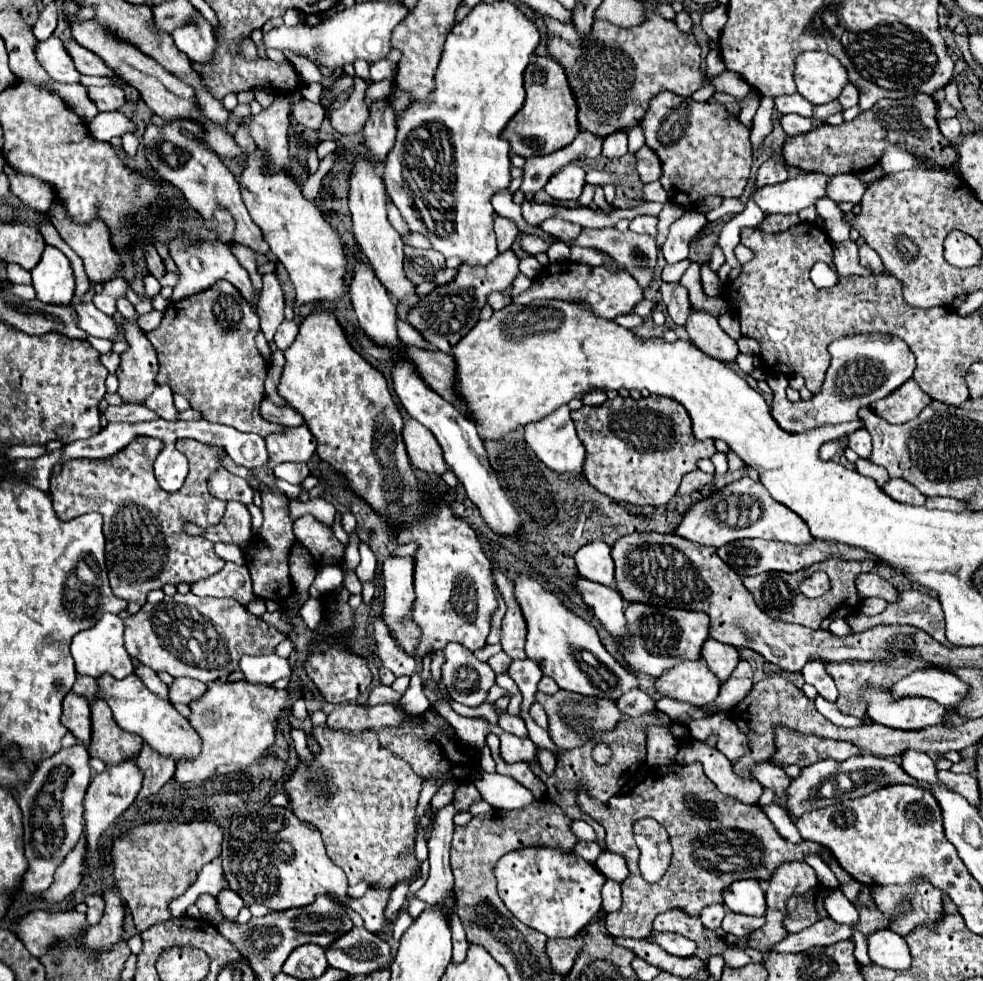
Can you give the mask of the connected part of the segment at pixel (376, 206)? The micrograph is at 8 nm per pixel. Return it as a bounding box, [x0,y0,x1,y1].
[350,158,420,312]

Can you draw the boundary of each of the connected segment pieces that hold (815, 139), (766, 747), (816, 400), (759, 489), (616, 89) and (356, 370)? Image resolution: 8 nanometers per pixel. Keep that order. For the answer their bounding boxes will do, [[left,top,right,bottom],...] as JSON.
[[782,94,956,174],[728,678,858,780],[768,334,916,432],[676,478,812,548],[544,12,704,136],[278,310,498,658]]

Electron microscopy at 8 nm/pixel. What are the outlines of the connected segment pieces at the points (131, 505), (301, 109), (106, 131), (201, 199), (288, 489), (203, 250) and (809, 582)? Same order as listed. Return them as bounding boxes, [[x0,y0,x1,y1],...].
[[50,436,226,606],[292,100,326,130],[88,112,136,140],[142,122,268,254],[272,474,300,500],[168,238,260,308],[800,572,830,598]]

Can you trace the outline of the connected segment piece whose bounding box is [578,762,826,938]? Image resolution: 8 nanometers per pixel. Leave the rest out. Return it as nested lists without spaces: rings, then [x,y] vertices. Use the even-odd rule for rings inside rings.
[[[700,762],[688,764],[688,766],[680,766],[680,764],[672,764],[672,766],[662,766],[652,770],[638,786],[634,786],[632,790],[612,796],[606,804],[596,802],[592,798],[588,798],[584,792],[580,792],[580,806],[586,814],[590,814],[598,824],[604,826],[606,830],[606,850],[612,852],[620,852],[626,856],[628,860],[628,868],[630,874],[628,878],[622,882],[622,908],[616,912],[610,912],[606,916],[606,930],[610,936],[618,938],[646,938],[650,932],[650,924],[654,922],[654,918],[670,908],[680,908],[686,910],[692,916],[698,916],[700,910],[708,904],[720,904],[722,902],[722,890],[728,888],[732,882],[742,880],[742,878],[754,878],[754,880],[770,880],[774,870],[784,864],[784,862],[794,862],[794,860],[804,860],[808,854],[814,854],[818,858],[822,858],[820,854],[826,850],[824,846],[816,844],[816,842],[800,842],[800,844],[792,844],[788,840],[784,840],[776,828],[772,826],[772,822],[768,820],[768,816],[764,814],[762,808],[758,806],[748,806],[742,804],[740,800],[722,794],[716,784],[712,780],[708,780],[708,776],[702,770]],[[636,818],[654,818],[658,824],[662,824],[670,836],[672,848],[674,848],[674,860],[668,868],[668,872],[664,874],[664,878],[656,884],[648,884],[644,882],[644,878],[638,872],[638,861],[640,851],[632,838],[632,824],[636,822]]]

